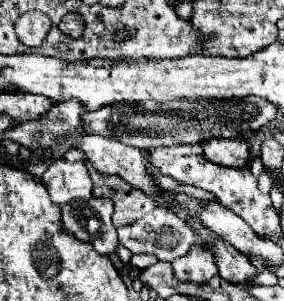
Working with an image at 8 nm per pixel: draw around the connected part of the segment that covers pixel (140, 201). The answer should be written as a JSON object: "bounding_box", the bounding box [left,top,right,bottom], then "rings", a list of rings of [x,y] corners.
{"bounding_box":[89,171,155,227],"rings":[[[89,171],[93,179],[93,191],[97,197],[109,197],[115,203],[113,225],[125,227],[147,215],[155,209],[155,203],[143,193],[123,183],[123,179],[115,175],[99,175],[97,171]]]}

